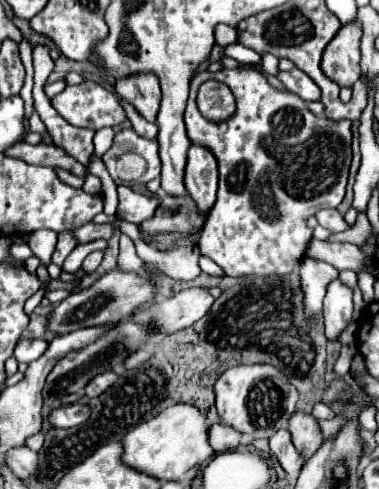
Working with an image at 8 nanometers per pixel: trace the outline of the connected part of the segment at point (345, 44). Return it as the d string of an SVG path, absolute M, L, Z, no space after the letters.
M354 20L340 28L340 32L330 40L322 56L322 70L328 78L338 82L340 86L352 86L362 70L360 70L360 38L362 28Z

